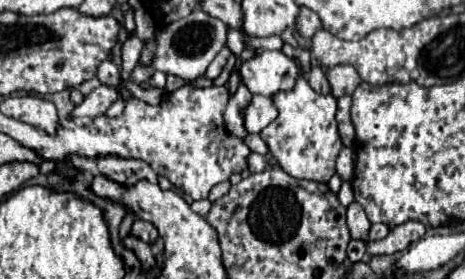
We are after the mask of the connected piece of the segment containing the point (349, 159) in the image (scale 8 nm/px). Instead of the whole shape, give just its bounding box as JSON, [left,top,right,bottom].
[337,147,355,181]

